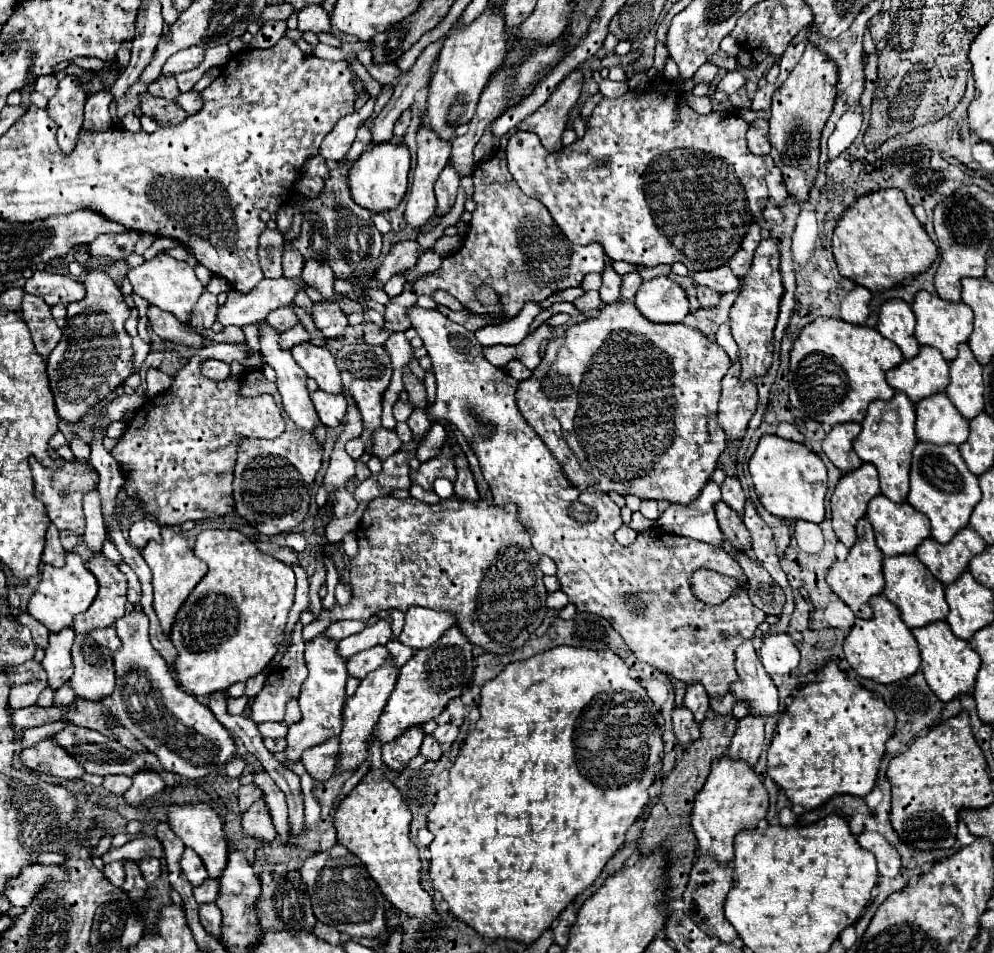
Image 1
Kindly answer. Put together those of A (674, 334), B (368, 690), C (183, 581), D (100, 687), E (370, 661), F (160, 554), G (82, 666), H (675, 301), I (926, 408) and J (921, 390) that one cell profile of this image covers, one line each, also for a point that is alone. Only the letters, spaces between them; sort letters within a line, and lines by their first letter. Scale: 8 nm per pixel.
A
B
C F
D G
E
H
I
J

